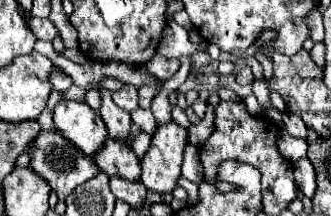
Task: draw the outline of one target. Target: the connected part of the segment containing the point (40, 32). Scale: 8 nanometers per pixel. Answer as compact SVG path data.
M31 17L27 23L29 23L29 29L35 33L35 37L37 37L37 39L43 39L43 41L53 41L55 37L59 37L57 27L55 27L49 19Z

